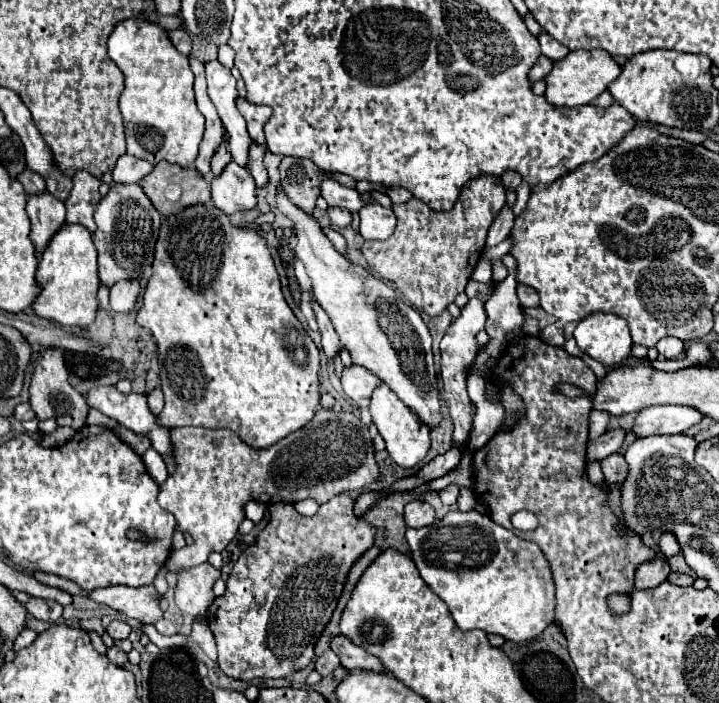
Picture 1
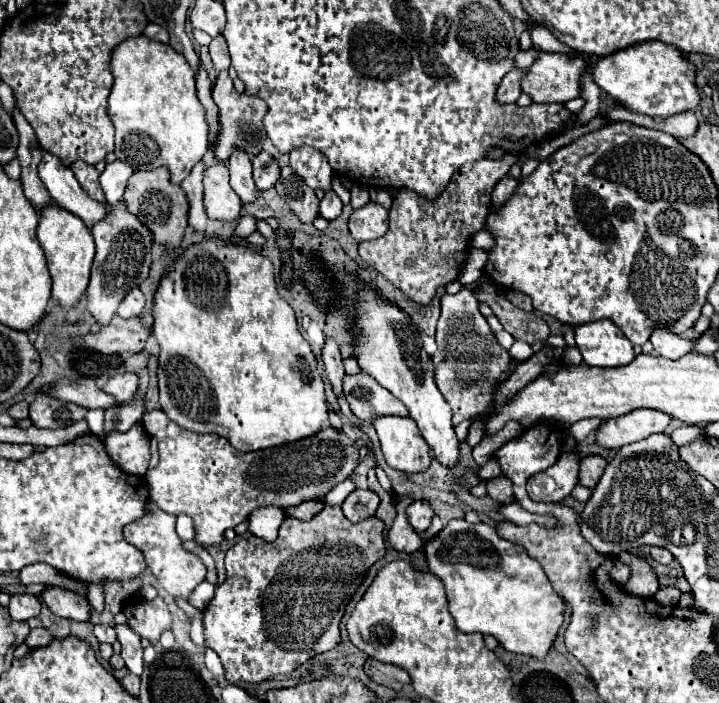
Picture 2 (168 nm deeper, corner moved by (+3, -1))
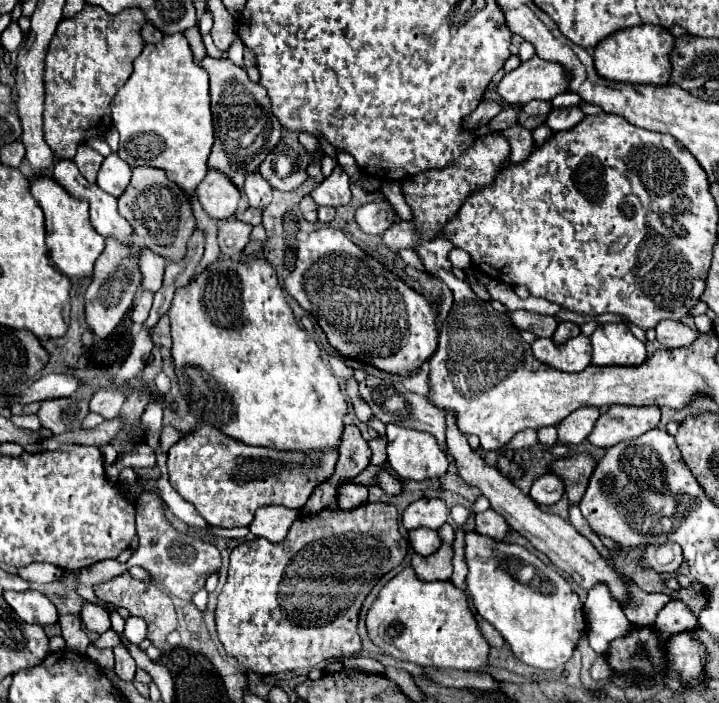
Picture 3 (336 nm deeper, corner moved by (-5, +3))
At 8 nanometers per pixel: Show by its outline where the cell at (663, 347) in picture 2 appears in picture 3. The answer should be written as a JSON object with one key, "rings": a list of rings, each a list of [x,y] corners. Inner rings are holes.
{"rings":[[[664,320],[656,326],[656,340],[664,348],[684,348],[692,344],[698,336],[700,336],[698,330],[692,330],[686,324],[674,320]]]}

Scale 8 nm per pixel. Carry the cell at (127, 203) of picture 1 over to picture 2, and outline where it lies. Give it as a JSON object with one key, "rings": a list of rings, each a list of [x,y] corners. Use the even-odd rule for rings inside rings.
{"rings":[[[120,202],[116,210],[108,214],[108,220],[92,228],[92,236],[96,240],[96,256],[86,290],[86,306],[100,326],[108,326],[116,316],[118,304],[124,300],[124,296],[148,278],[148,270],[152,264],[152,236],[148,236],[148,228],[144,228],[144,224],[140,224],[134,216],[128,216],[124,202]]]}

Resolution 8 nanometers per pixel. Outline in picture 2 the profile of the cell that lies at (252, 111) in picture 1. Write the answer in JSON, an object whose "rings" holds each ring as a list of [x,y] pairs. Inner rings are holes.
{"rings":[[[228,70],[218,72],[216,82],[212,84],[212,100],[218,106],[218,120],[220,120],[220,132],[216,134],[212,154],[218,162],[228,162],[232,150],[244,150],[250,156],[256,156],[262,152],[262,144],[266,140],[266,130],[262,124],[262,118],[266,114],[266,102],[258,96],[248,96],[248,94],[238,94],[234,90],[232,78],[228,76]]]}

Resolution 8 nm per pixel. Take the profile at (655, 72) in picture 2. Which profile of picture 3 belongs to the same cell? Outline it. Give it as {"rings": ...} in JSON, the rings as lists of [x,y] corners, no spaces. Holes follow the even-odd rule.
{"rings":[[[638,26],[638,28],[626,28],[622,32],[616,32],[614,36],[602,40],[594,50],[594,66],[600,76],[614,82],[628,82],[628,84],[648,84],[648,86],[668,86],[670,74],[672,74],[672,48],[674,48],[674,36],[656,26]]]}

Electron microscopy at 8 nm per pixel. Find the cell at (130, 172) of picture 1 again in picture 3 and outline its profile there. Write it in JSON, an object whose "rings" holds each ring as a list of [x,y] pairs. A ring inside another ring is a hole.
{"rings":[[[110,154],[104,158],[102,166],[100,166],[100,172],[98,172],[98,180],[96,184],[112,194],[112,196],[122,196],[124,188],[128,186],[128,180],[132,176],[132,168],[128,162],[124,162],[118,154]]]}

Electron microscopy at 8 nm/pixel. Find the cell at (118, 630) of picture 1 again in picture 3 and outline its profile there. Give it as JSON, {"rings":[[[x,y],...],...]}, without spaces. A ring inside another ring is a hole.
{"rings":[[[108,630],[108,632],[104,632],[104,634],[100,634],[100,638],[98,638],[98,642],[94,642],[98,648],[114,648],[114,646],[118,646],[120,644],[120,636],[118,636],[118,632],[116,630]]]}

